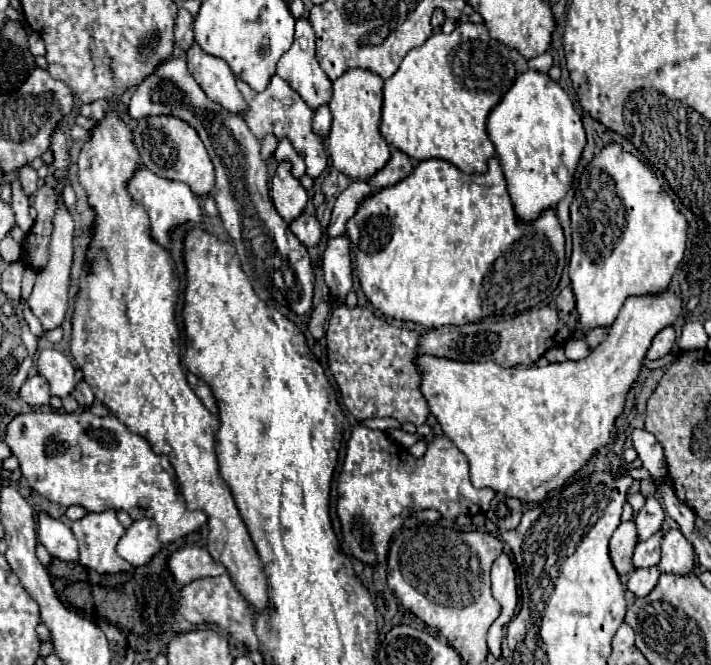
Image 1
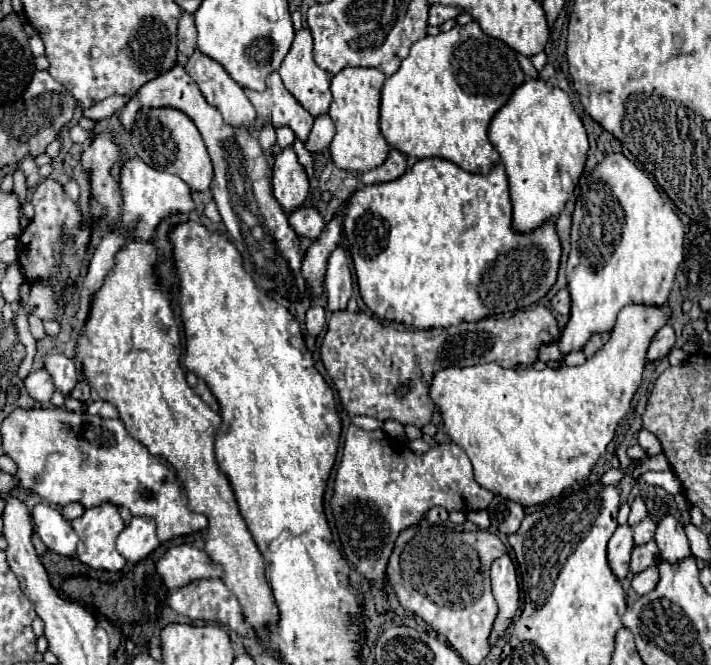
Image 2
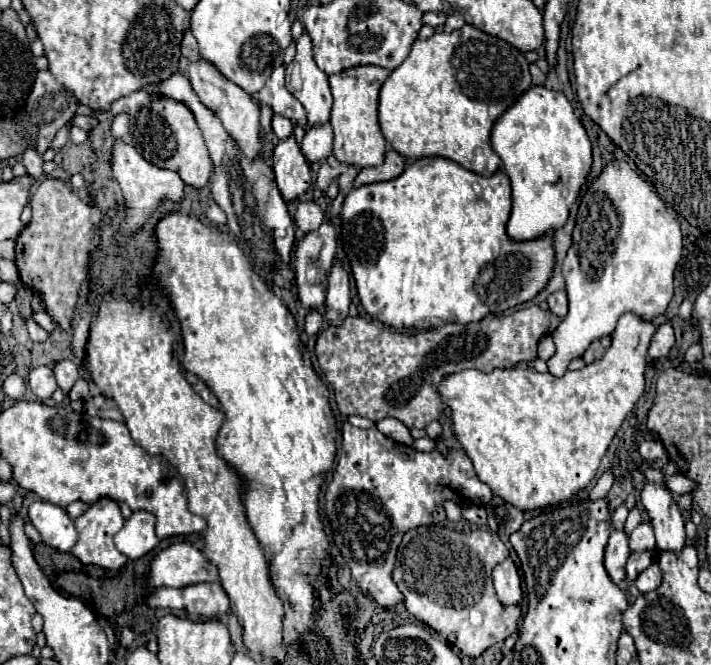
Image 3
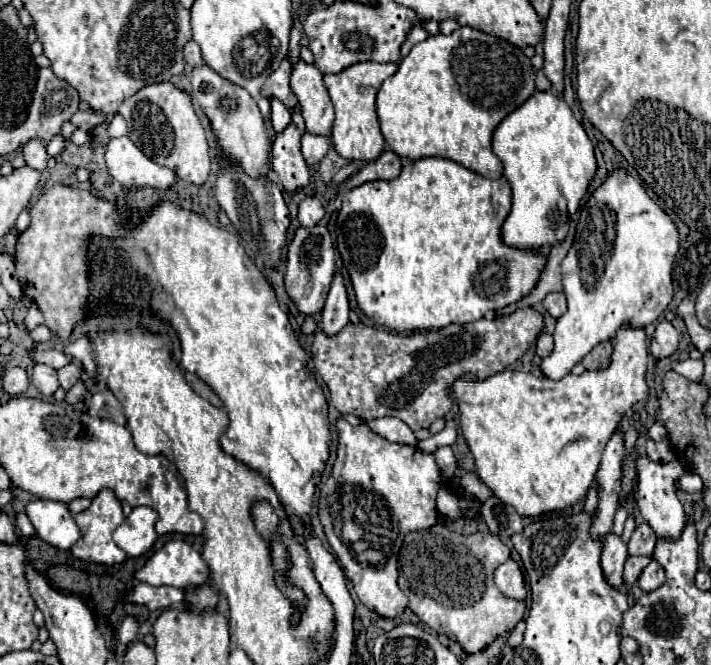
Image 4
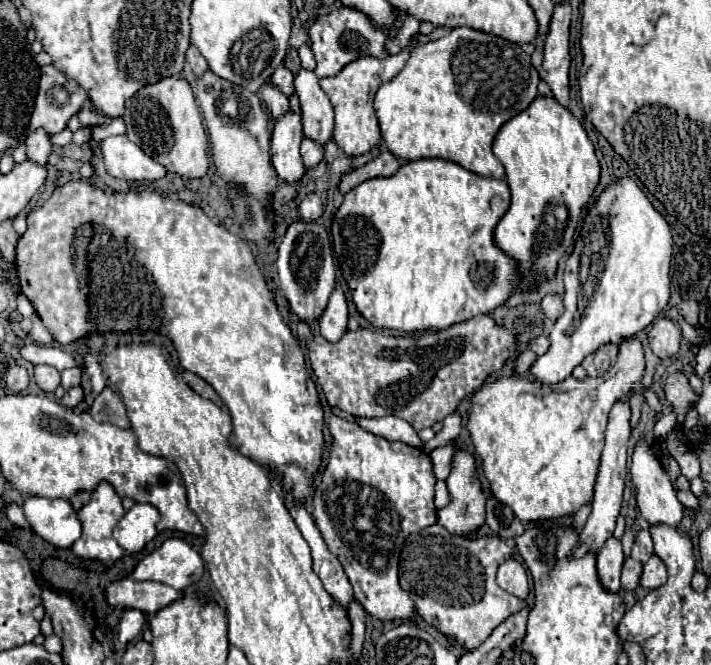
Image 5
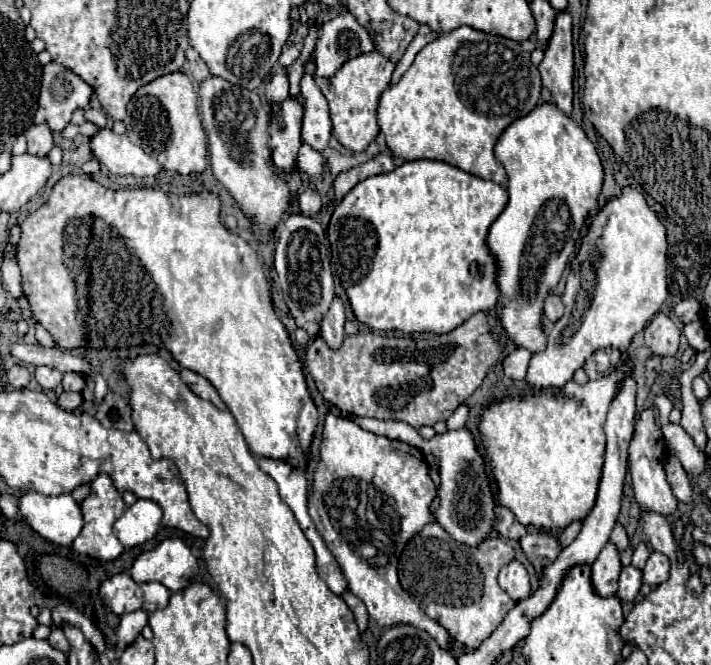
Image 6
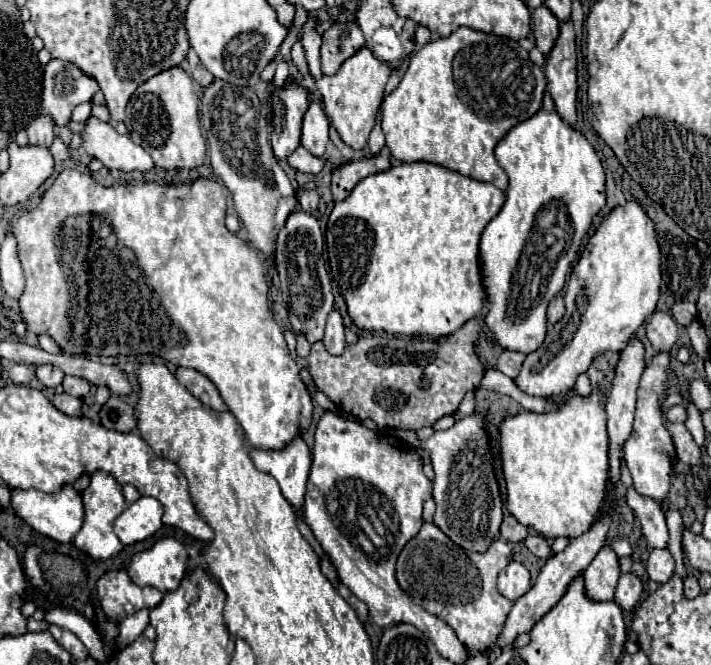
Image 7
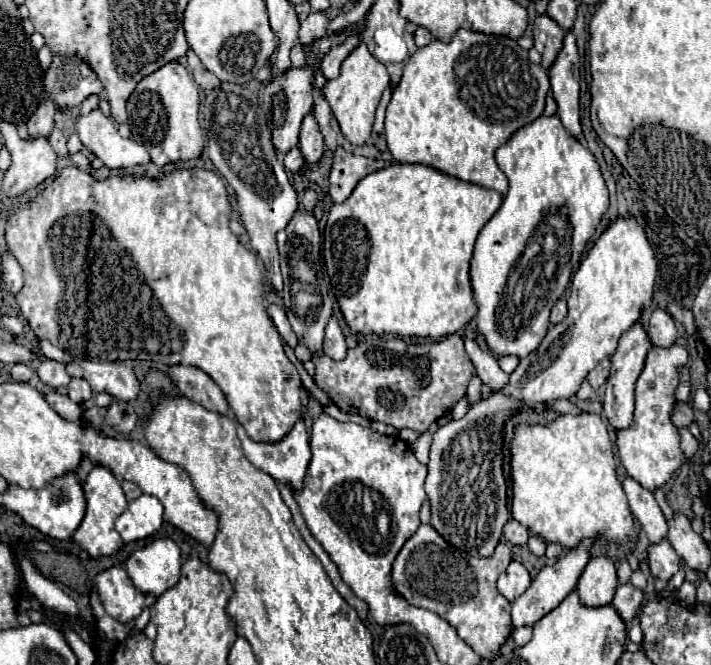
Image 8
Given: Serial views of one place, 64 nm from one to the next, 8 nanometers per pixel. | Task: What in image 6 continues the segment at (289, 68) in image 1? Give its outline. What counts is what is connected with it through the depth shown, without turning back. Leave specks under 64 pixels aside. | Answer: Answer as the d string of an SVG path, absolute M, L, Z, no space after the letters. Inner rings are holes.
M304 74L302 82L302 98L304 98L304 124L302 124L302 142L322 152L328 146L332 134L332 122L328 112L328 102L324 94L314 84L310 74Z

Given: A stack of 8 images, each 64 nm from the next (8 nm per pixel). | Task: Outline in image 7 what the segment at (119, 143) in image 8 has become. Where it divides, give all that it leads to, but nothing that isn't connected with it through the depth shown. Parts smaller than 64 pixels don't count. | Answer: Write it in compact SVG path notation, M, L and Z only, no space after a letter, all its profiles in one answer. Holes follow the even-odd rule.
M90 116L84 122L84 132L80 134L84 150L98 158L110 170L140 170L148 172L154 168L150 154L134 144L128 136L120 136L112 124Z

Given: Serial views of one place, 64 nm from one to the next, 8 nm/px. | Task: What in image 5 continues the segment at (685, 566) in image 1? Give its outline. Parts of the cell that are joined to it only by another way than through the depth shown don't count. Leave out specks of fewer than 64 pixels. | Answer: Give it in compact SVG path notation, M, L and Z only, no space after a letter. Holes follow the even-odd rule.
M640 440L636 446L634 446L634 452L632 452L632 466L630 466L630 474L632 474L632 482L634 482L634 488L636 488L636 500L638 500L638 510L640 514L650 522L650 524L658 524L658 522L664 522L664 524L670 524L670 526L676 526L680 524L682 520L682 504L678 502L676 494L674 494L674 488L672 488L672 482L664 470L664 466L660 464L660 458L654 454L656 450L656 444L652 442L646 442L646 440Z

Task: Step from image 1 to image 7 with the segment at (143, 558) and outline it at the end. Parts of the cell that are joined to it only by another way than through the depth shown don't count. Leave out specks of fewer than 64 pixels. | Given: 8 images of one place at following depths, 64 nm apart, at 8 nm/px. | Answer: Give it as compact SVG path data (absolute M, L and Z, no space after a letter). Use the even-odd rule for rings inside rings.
M142 496L130 504L116 520L114 532L122 544L134 544L152 536L162 526L162 504L156 498Z

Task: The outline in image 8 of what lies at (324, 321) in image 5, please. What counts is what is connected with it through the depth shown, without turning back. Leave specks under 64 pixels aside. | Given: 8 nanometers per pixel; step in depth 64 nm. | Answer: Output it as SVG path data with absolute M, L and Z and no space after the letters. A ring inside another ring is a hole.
M330 318L328 326L326 326L326 336L324 336L324 354L330 356L332 360L344 360L346 356L346 342L344 342L344 334L338 326L336 318Z

